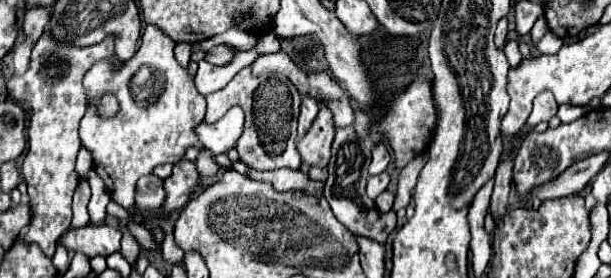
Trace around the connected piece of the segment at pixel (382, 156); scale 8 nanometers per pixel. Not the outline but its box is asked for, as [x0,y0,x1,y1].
[369,143,389,175]

